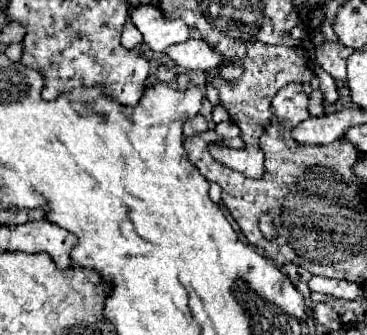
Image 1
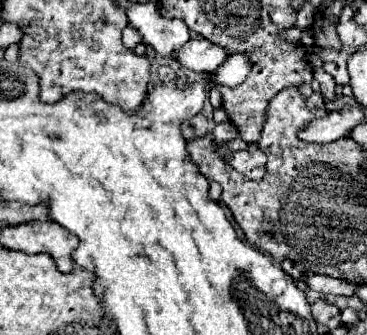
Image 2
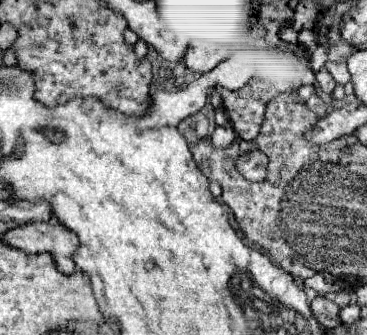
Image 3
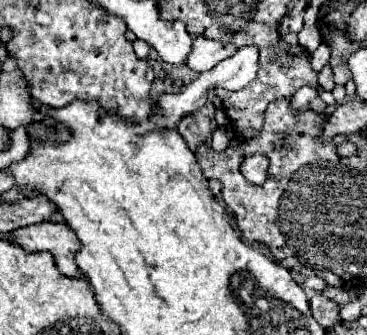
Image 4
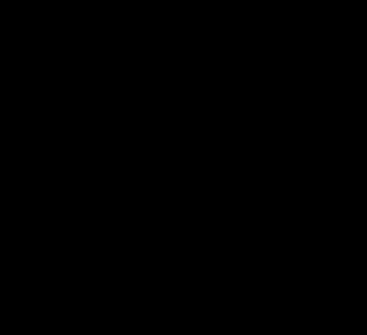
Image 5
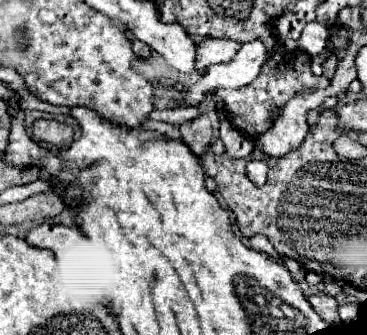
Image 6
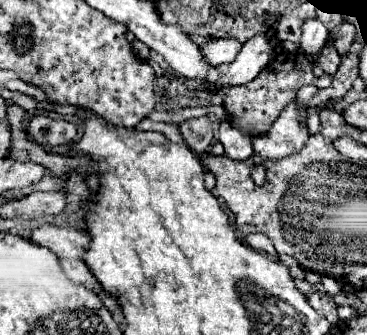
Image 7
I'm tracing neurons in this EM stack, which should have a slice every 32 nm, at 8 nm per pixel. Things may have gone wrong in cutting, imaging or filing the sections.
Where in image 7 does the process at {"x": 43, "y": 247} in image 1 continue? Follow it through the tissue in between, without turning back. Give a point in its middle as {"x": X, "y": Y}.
{"x": 69, "y": 244}

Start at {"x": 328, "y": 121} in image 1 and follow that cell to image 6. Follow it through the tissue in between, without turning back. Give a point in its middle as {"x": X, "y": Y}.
{"x": 361, "y": 115}

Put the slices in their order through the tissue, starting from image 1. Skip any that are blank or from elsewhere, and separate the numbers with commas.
1, 2, 3, 4, 6, 7

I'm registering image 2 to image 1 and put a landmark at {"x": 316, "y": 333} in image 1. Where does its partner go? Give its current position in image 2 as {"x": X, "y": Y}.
{"x": 316, "y": 333}

